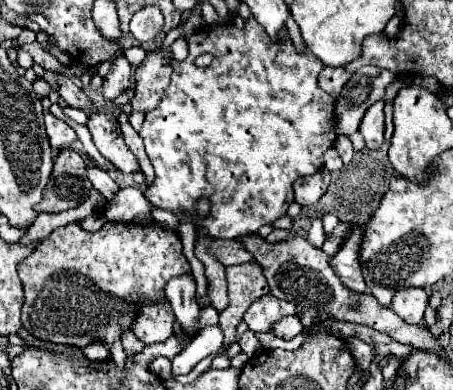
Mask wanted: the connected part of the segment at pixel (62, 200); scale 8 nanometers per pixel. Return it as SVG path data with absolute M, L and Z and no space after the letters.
M62 150L54 160L54 168L46 186L42 202L36 204L36 212L62 212L76 208L92 188L86 178L86 162L74 150Z

